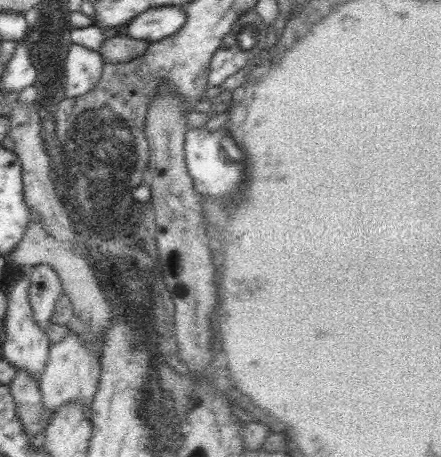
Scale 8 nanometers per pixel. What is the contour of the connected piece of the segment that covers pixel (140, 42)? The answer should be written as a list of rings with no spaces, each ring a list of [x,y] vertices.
[[[118,35],[107,38],[103,42],[100,54],[111,63],[133,62],[138,57],[143,57],[147,46],[152,44],[145,39],[135,39],[129,35]]]

